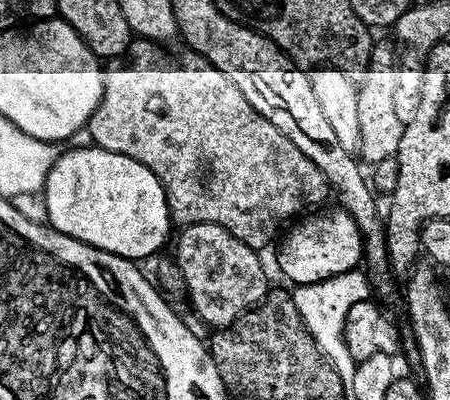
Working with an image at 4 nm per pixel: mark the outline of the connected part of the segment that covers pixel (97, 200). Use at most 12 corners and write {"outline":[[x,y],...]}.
{"outline":[[86,144],[46,178],[48,225],[120,258],[169,238],[161,182]]}

